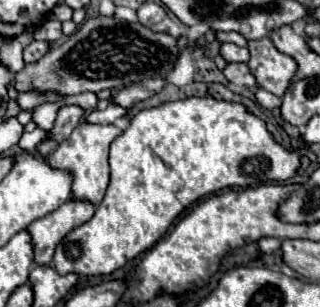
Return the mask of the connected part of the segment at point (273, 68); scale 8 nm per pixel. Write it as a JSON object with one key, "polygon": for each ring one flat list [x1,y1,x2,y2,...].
{"polygon":[[268,37,248,41,250,61,248,67,256,77,258,87,282,97,296,73,296,61,290,55,276,51]]}

